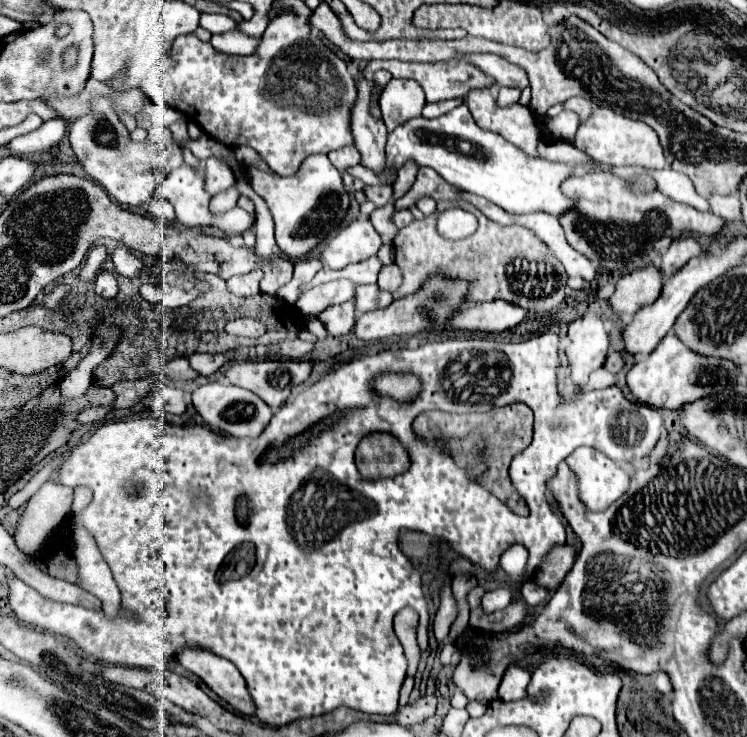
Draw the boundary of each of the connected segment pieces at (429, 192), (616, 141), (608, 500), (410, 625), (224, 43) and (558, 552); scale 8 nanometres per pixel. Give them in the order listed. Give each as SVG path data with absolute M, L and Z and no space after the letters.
M422 168L418 172L418 178L416 178L414 186L400 200L394 202L394 208L396 210L412 208L424 196L434 198L436 202L440 202L440 200L460 200L460 190L456 186L448 184L436 170Z
M596 108L588 122L578 128L574 146L590 154L594 160L612 164L612 166L644 166L644 168L666 168L666 158L662 154L658 136L648 124L632 120L612 112L610 108Z
M580 446L566 458L566 464L570 466L570 470L578 476L578 494L580 494L580 502L592 510L592 512L600 512L606 510L612 502L616 502L622 494L626 494L628 486L630 486L630 474L618 466L616 462L608 460L608 456L604 456L602 452L596 452L594 448L588 446Z
M404 608L396 614L394 620L394 630L398 640L404 646L404 654L408 658L408 670L410 676L417 673L420 662L420 650L418 650L418 642L416 642L416 624L418 624L418 614L410 608Z
M230 30L230 32L224 32L224 34L214 34L210 44L220 50L220 52L228 52L228 54L248 54L252 52L252 48L256 48L258 44L258 38L250 38L250 36L244 36L242 32L238 30Z
M566 544L566 546L554 548L546 556L546 560L540 566L540 570L536 572L534 582L540 584L540 586L544 586L544 588L558 588L558 584L564 580L564 576L572 568L574 558L576 558L576 552L574 552L572 546Z

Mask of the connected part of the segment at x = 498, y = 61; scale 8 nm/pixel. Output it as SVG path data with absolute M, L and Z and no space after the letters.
M472 54L472 56L464 56L462 60L468 60L470 64L478 64L478 68L482 68L484 72L488 72L490 76L496 78L498 86L514 86L514 88L526 88L530 82L528 82L528 76L526 72L500 58L500 56L494 56L494 54Z

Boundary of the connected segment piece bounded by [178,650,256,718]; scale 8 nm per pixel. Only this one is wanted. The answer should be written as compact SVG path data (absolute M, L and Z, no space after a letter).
M184 650L178 652L178 662L186 670L196 674L212 692L216 692L234 710L250 718L254 716L256 708L248 692L246 680L230 660L220 658L208 650Z

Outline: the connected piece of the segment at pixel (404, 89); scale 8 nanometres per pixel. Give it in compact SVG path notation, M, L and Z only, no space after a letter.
M392 78L380 96L380 108L386 128L392 132L402 122L418 118L426 100L424 90L416 80Z

